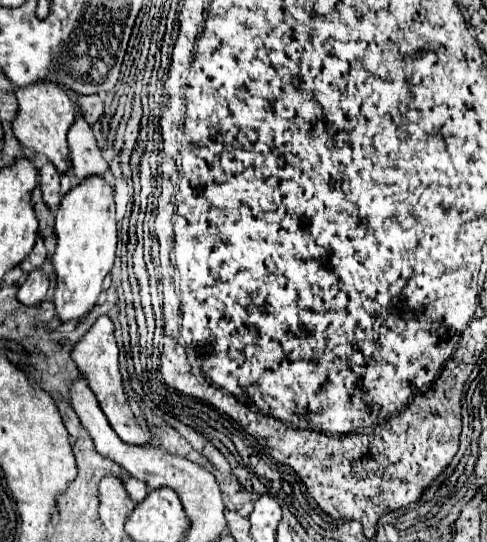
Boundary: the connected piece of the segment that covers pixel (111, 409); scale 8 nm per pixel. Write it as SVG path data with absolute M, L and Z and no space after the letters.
M100 316L94 326L82 336L82 340L76 344L74 352L72 352L72 360L76 362L78 370L82 372L82 376L86 378L90 390L94 392L102 412L106 414L112 430L120 436L120 440L132 444L132 446L146 446L146 444L154 444L154 438L150 436L148 428L136 422L134 410L130 408L128 396L124 392L122 386L122 374L120 374L120 366L118 366L118 346L114 340L114 324L110 322L108 316Z

